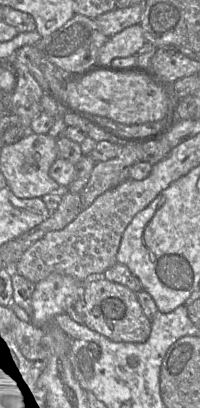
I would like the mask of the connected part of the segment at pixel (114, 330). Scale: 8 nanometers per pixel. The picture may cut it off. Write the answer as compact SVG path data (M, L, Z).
M107 280L84 283L82 318L86 327L114 342L143 343L151 331L151 320L144 315L136 293Z

